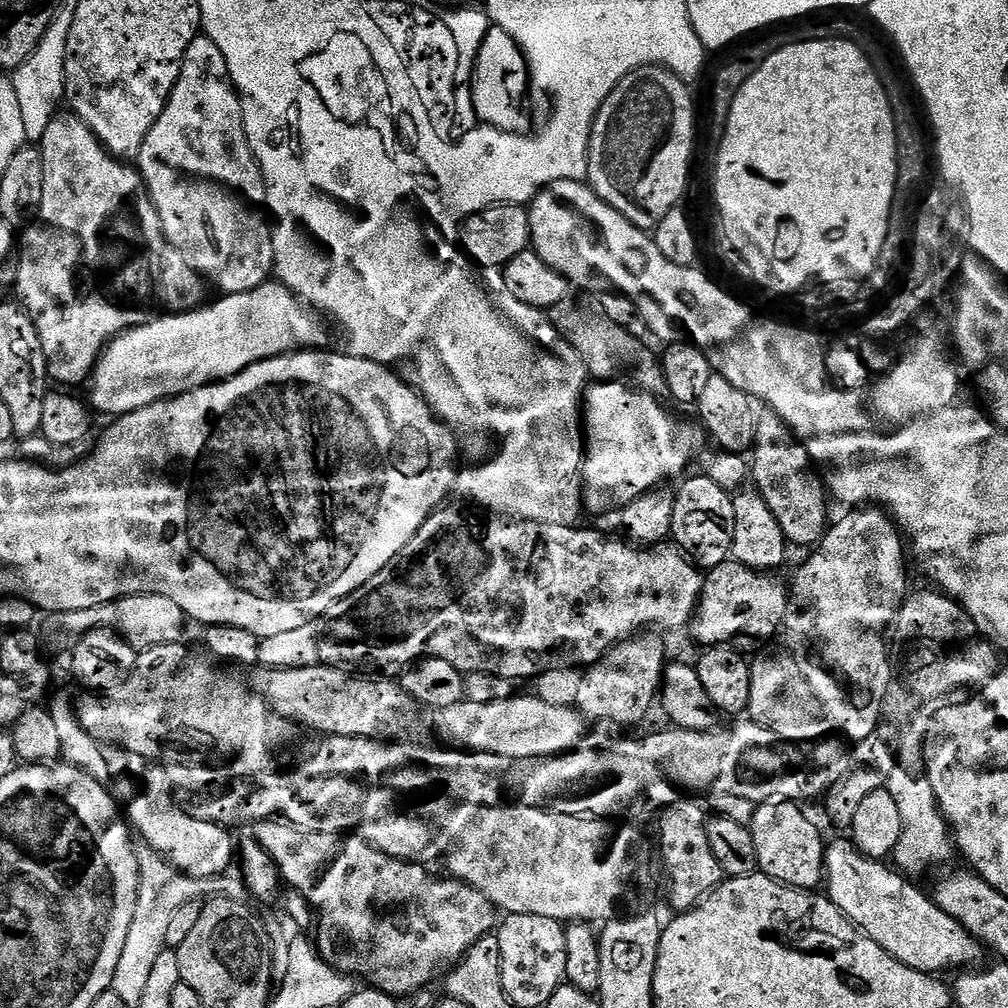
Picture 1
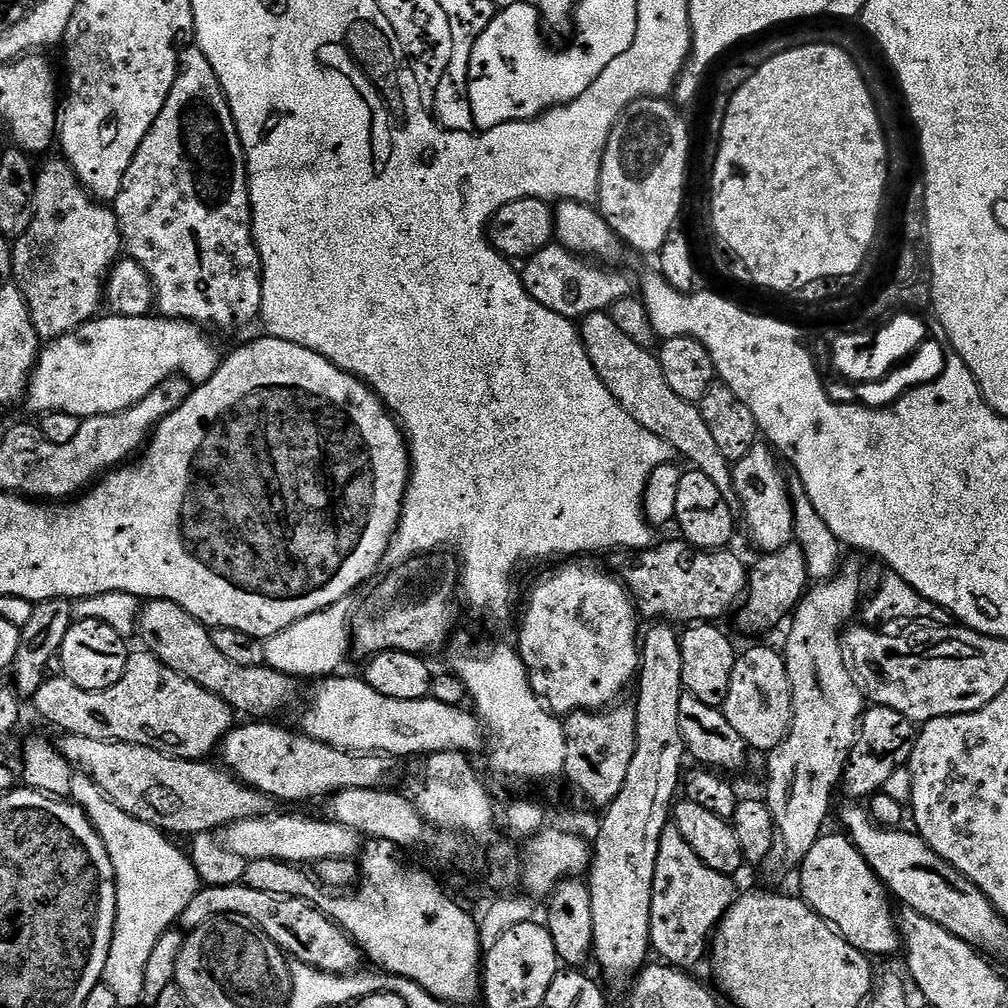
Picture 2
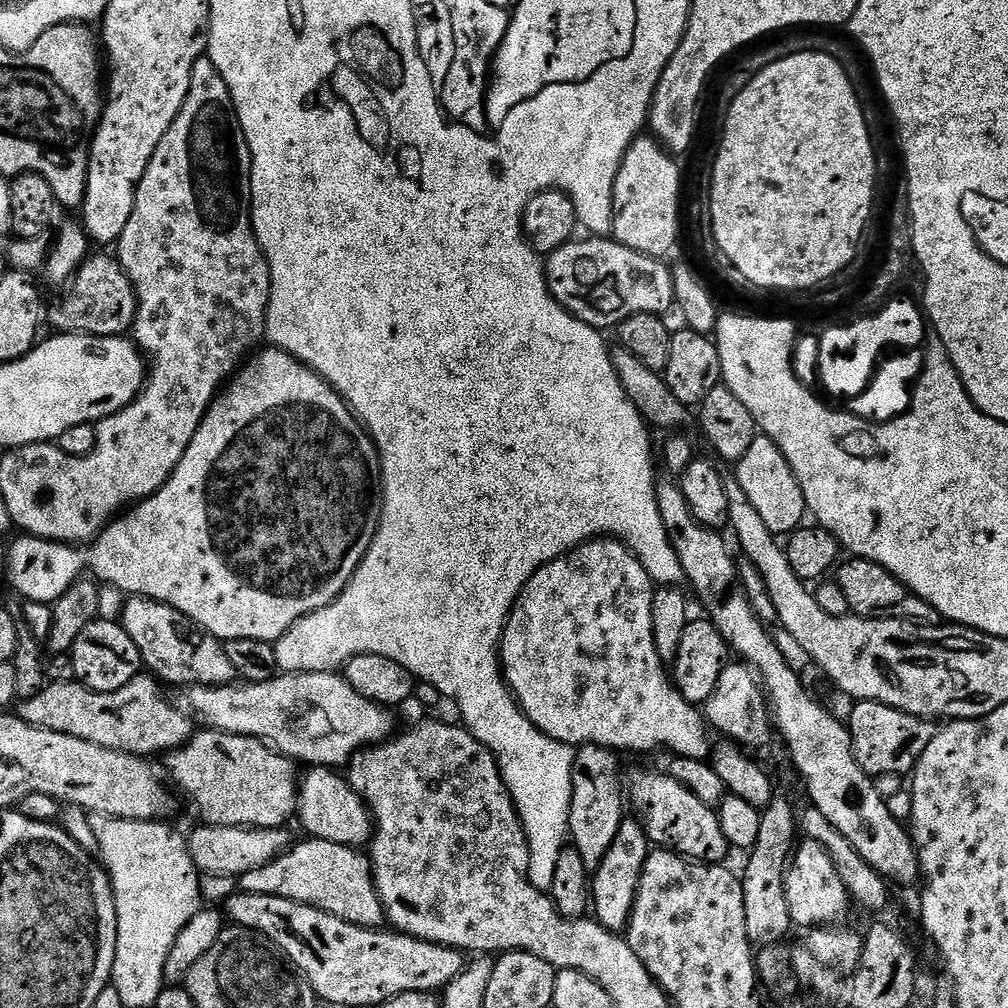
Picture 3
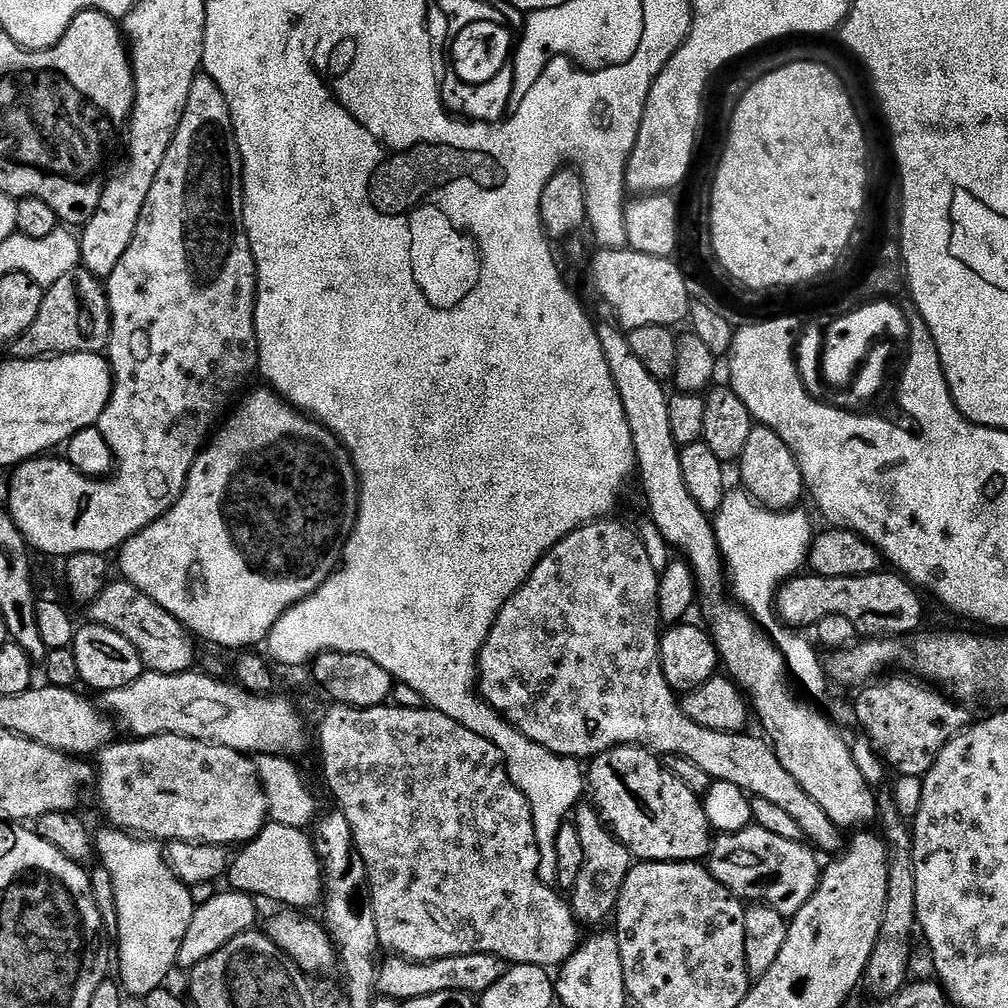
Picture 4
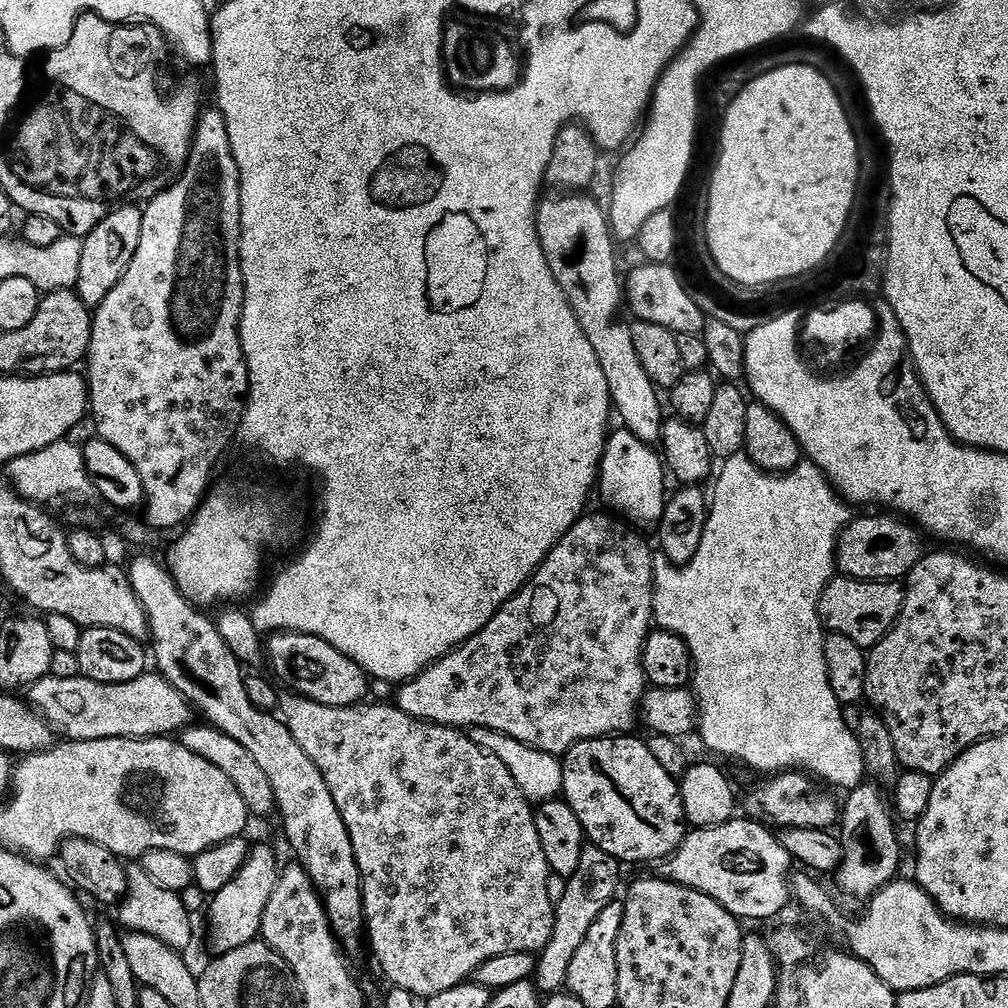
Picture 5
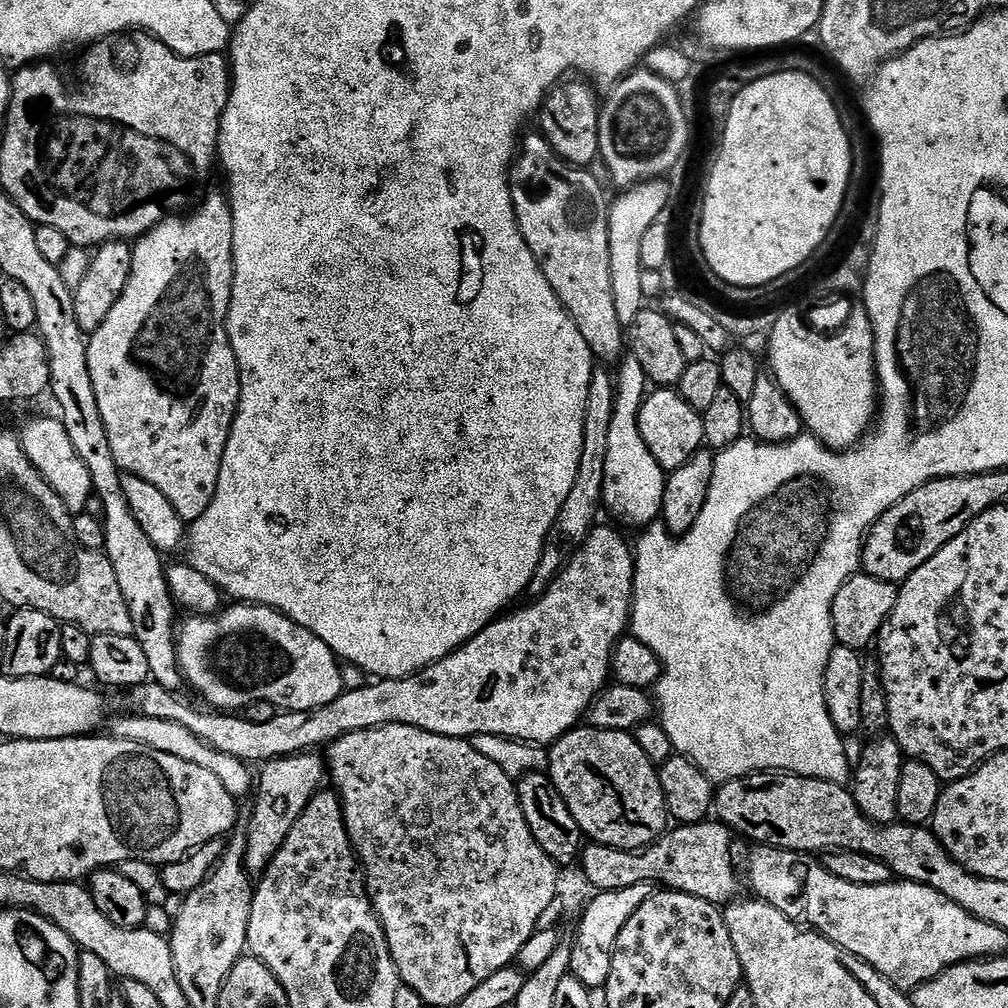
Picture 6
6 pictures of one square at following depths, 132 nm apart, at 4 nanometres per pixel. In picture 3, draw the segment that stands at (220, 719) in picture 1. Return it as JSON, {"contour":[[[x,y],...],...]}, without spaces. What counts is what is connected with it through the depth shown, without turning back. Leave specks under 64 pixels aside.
{"contour":[[[151,674],[136,676],[117,692],[95,692],[79,682],[49,683],[32,700],[19,705],[18,715],[39,728],[148,758],[153,755],[151,752],[167,754],[182,748],[194,735],[193,717],[183,707],[175,708],[164,697],[163,690],[161,681]]]}

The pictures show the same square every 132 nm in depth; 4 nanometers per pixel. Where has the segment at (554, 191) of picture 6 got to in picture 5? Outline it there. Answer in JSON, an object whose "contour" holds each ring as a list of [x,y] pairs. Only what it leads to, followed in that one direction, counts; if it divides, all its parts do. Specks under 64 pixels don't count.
{"contour":[[[552,194],[549,198],[541,199],[536,209],[536,233],[540,239],[542,246],[542,254],[546,254],[546,262],[550,266],[550,270],[554,274],[554,278],[558,282],[558,286],[566,294],[566,302],[570,302],[570,310],[574,310],[574,318],[578,318],[578,326],[582,326],[582,334],[586,334],[586,338],[590,341],[590,347],[594,349],[594,354],[598,354],[598,363],[602,365],[602,374],[606,374],[606,386],[610,390],[610,398],[612,399],[612,407],[615,415],[620,415],[620,420],[623,427],[630,433],[634,434],[634,438],[642,438],[642,442],[651,444],[653,446],[660,444],[660,435],[664,432],[664,421],[666,413],[664,408],[660,405],[661,393],[658,391],[654,382],[650,382],[650,374],[646,374],[646,369],[642,367],[642,361],[639,360],[638,354],[634,351],[634,338],[632,337],[632,329],[626,323],[620,324],[620,304],[622,308],[622,272],[616,269],[616,247],[617,241],[614,239],[610,227],[610,221],[606,215],[605,209],[602,204],[596,200],[591,200],[588,194]]]}

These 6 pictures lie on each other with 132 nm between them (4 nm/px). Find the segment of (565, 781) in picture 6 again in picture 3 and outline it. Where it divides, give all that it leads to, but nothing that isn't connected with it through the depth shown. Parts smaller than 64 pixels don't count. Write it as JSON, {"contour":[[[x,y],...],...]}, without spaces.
{"contour":[[[632,772],[628,776],[627,773],[626,792],[631,807],[632,804],[636,807],[635,815],[643,824],[645,834],[656,848],[667,848],[702,864],[724,864],[727,861],[730,845],[726,842],[726,834],[722,834],[719,815],[702,806],[702,802],[698,802],[686,786],[678,786],[672,776],[651,776],[648,772]]]}

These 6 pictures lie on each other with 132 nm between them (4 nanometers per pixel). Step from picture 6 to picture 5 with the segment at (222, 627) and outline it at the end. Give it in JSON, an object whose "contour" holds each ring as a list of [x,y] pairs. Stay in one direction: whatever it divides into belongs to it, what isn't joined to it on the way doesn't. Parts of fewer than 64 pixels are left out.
{"contour":[[[282,632],[269,635],[266,640],[266,664],[267,660],[269,666],[272,667],[273,673],[271,672],[271,675],[281,685],[284,683],[288,687],[285,689],[289,693],[305,696],[314,702],[322,702],[326,706],[350,708],[353,704],[361,703],[370,692],[370,677],[368,673],[362,670],[362,666],[358,666],[358,662],[346,658],[346,654],[334,650],[334,646],[330,646],[330,642],[326,642],[317,636],[307,636],[297,632]]]}

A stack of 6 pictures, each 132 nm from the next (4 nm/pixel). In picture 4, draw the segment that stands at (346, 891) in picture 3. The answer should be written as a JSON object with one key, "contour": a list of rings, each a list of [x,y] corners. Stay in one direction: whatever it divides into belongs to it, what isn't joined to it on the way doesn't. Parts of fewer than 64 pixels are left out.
{"contour":[[[267,823],[263,830],[240,852],[231,857],[226,873],[227,887],[234,892],[244,892],[261,901],[273,900],[288,910],[312,910],[321,903],[324,895],[324,869],[312,845],[312,837],[303,828]]]}

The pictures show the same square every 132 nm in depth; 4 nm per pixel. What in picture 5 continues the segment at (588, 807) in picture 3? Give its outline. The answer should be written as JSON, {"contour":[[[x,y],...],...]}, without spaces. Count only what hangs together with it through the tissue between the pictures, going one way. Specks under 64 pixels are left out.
{"contour":[[[585,846],[582,850],[582,862],[578,862],[578,870],[567,877],[562,894],[562,902],[554,905],[556,917],[554,930],[550,934],[550,942],[538,954],[534,983],[541,993],[551,994],[559,992],[566,985],[566,970],[570,970],[570,961],[574,953],[582,946],[590,926],[598,919],[598,914],[606,910],[617,899],[616,891],[620,888],[620,871],[622,865],[606,850]]]}

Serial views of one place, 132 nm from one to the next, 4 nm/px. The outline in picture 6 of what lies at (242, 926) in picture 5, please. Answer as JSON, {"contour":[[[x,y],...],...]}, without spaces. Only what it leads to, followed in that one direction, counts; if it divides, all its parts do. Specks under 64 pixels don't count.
{"contour":[[[301,754],[298,756],[283,756],[280,760],[263,761],[261,772],[258,772],[258,783],[254,788],[254,801],[256,805],[252,808],[252,821],[246,827],[245,866],[253,877],[260,878],[268,869],[268,864],[276,857],[278,850],[282,850],[282,842],[294,830],[294,822],[306,810],[308,803],[312,801],[313,796],[321,791],[323,780],[326,780],[326,760],[320,754]]]}

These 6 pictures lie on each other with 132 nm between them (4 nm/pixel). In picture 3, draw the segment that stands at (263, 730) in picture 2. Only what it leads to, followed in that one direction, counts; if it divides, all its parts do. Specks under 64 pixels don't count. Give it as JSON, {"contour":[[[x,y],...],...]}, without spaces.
{"contour":[[[215,730],[197,731],[182,748],[167,753],[167,775],[172,775],[171,783],[177,793],[188,795],[188,800],[200,811],[200,820],[214,826],[234,826],[235,828],[284,828],[287,820],[297,815],[298,795],[297,761],[282,755],[275,748],[253,736],[239,736]]]}

